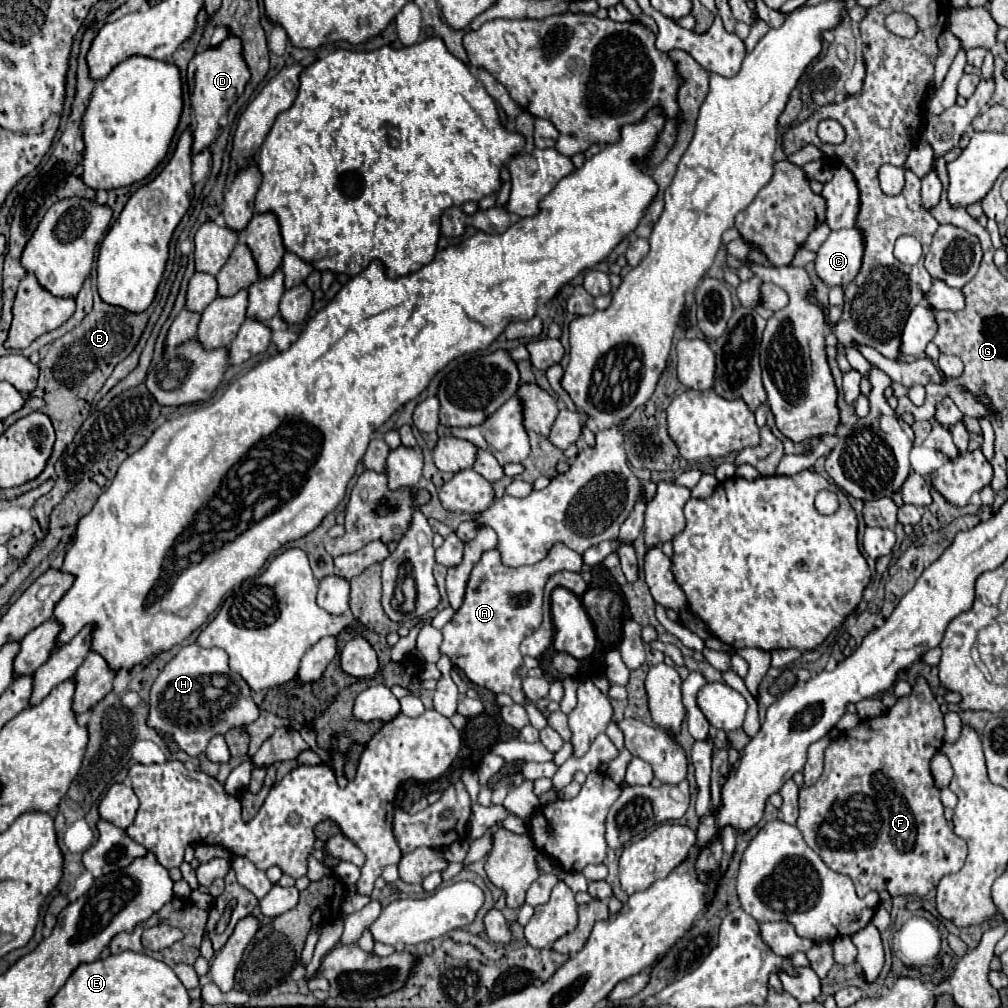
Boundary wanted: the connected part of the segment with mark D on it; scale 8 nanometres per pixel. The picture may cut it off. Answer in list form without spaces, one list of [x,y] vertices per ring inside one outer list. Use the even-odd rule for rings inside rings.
[[[229,33],[225,41],[217,47],[209,47],[197,53],[187,67],[187,77],[191,79],[191,107],[195,111],[195,131],[193,131],[193,153],[209,147],[219,129],[219,117],[235,103],[235,99],[245,91],[245,85],[251,79],[251,71],[243,57],[243,43],[237,35]]]

